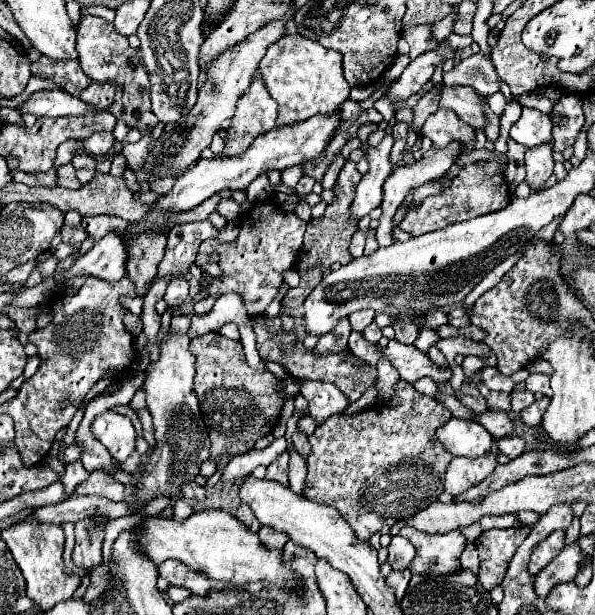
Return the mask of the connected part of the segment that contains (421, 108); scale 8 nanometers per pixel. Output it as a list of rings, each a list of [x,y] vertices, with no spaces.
[[[433,84],[433,86],[431,86],[431,90],[429,90],[429,92],[425,92],[425,94],[423,94],[423,98],[421,98],[421,100],[417,102],[417,106],[415,106],[413,128],[415,128],[415,132],[417,132],[417,134],[421,132],[421,126],[423,126],[423,122],[427,120],[427,116],[429,116],[429,114],[433,114],[437,108],[439,108],[439,106],[437,106],[437,84]]]

